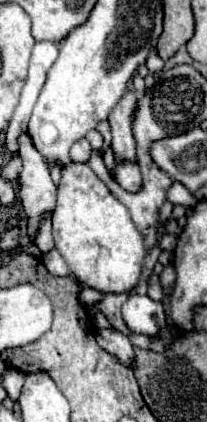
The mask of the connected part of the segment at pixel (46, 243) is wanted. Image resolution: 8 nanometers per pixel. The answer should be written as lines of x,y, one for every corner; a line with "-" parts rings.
49,215
43,217
43,223
41,223
41,229
39,229
39,237
33,241
41,253
49,253
53,249
53,235
51,235
51,221
49,221

